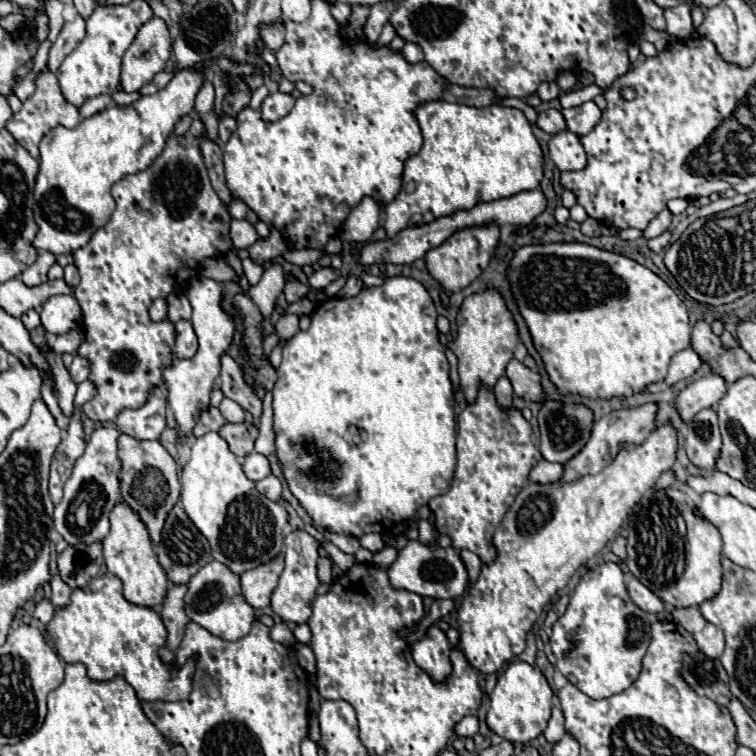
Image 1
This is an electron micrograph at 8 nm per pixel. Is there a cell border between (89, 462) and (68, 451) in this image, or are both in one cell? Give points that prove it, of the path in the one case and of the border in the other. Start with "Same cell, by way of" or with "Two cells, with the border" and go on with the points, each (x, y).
Two cells, with the border (55, 506), (60, 504), (62, 500), (64, 485), (72, 476), (74, 463), (84, 454), (86, 442)

